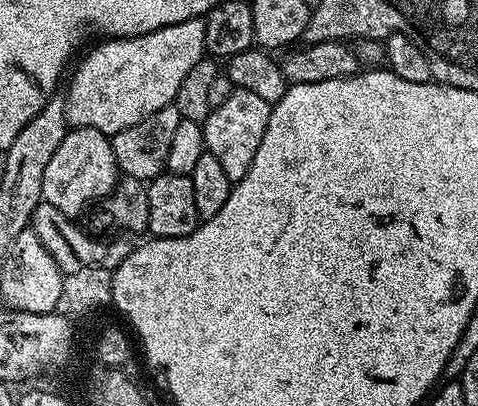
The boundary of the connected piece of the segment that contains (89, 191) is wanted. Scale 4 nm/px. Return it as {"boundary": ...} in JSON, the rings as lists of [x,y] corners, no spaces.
{"boundary":[[[70,128],[64,142],[56,146],[56,154],[44,166],[42,199],[45,203],[56,206],[71,218],[85,213],[112,191],[120,179],[116,154],[110,145],[111,137],[100,130],[91,128]]]}

